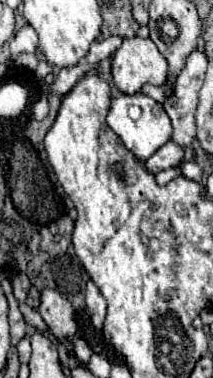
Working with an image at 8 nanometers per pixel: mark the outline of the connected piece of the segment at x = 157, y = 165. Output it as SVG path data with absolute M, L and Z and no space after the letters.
M167 142L145 162L147 170L153 174L183 162L184 150L174 142Z

